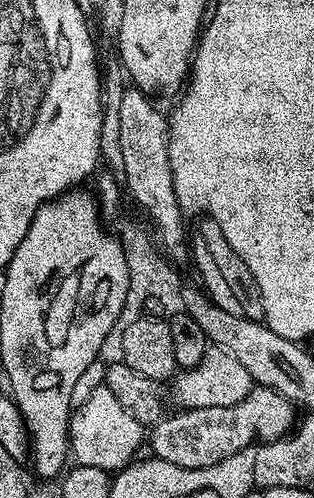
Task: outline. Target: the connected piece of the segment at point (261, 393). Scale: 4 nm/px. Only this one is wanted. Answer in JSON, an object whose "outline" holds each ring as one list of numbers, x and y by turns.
{"outline":[[262,386,252,387,251,393,241,402,226,408,184,408,164,415,149,432,150,455,156,460,173,462,173,466,200,468,213,466,229,454,237,454,242,448,252,447,256,442,280,439,296,427,296,405,286,400,277,390]]}

